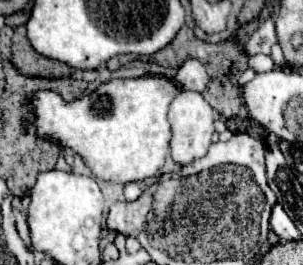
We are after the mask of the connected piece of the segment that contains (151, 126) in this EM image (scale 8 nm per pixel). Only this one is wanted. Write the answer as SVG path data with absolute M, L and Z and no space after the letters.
M142 76L142 78L128 78L128 80L112 80L102 84L90 96L84 96L74 102L64 102L56 96L56 92L36 92L30 104L34 106L34 126L42 138L58 138L62 146L70 146L78 152L86 166L98 176L100 180L112 184L128 184L156 176L156 172L164 166L166 156L170 154L170 122L166 118L168 106L178 94L178 86L168 78L160 76Z

